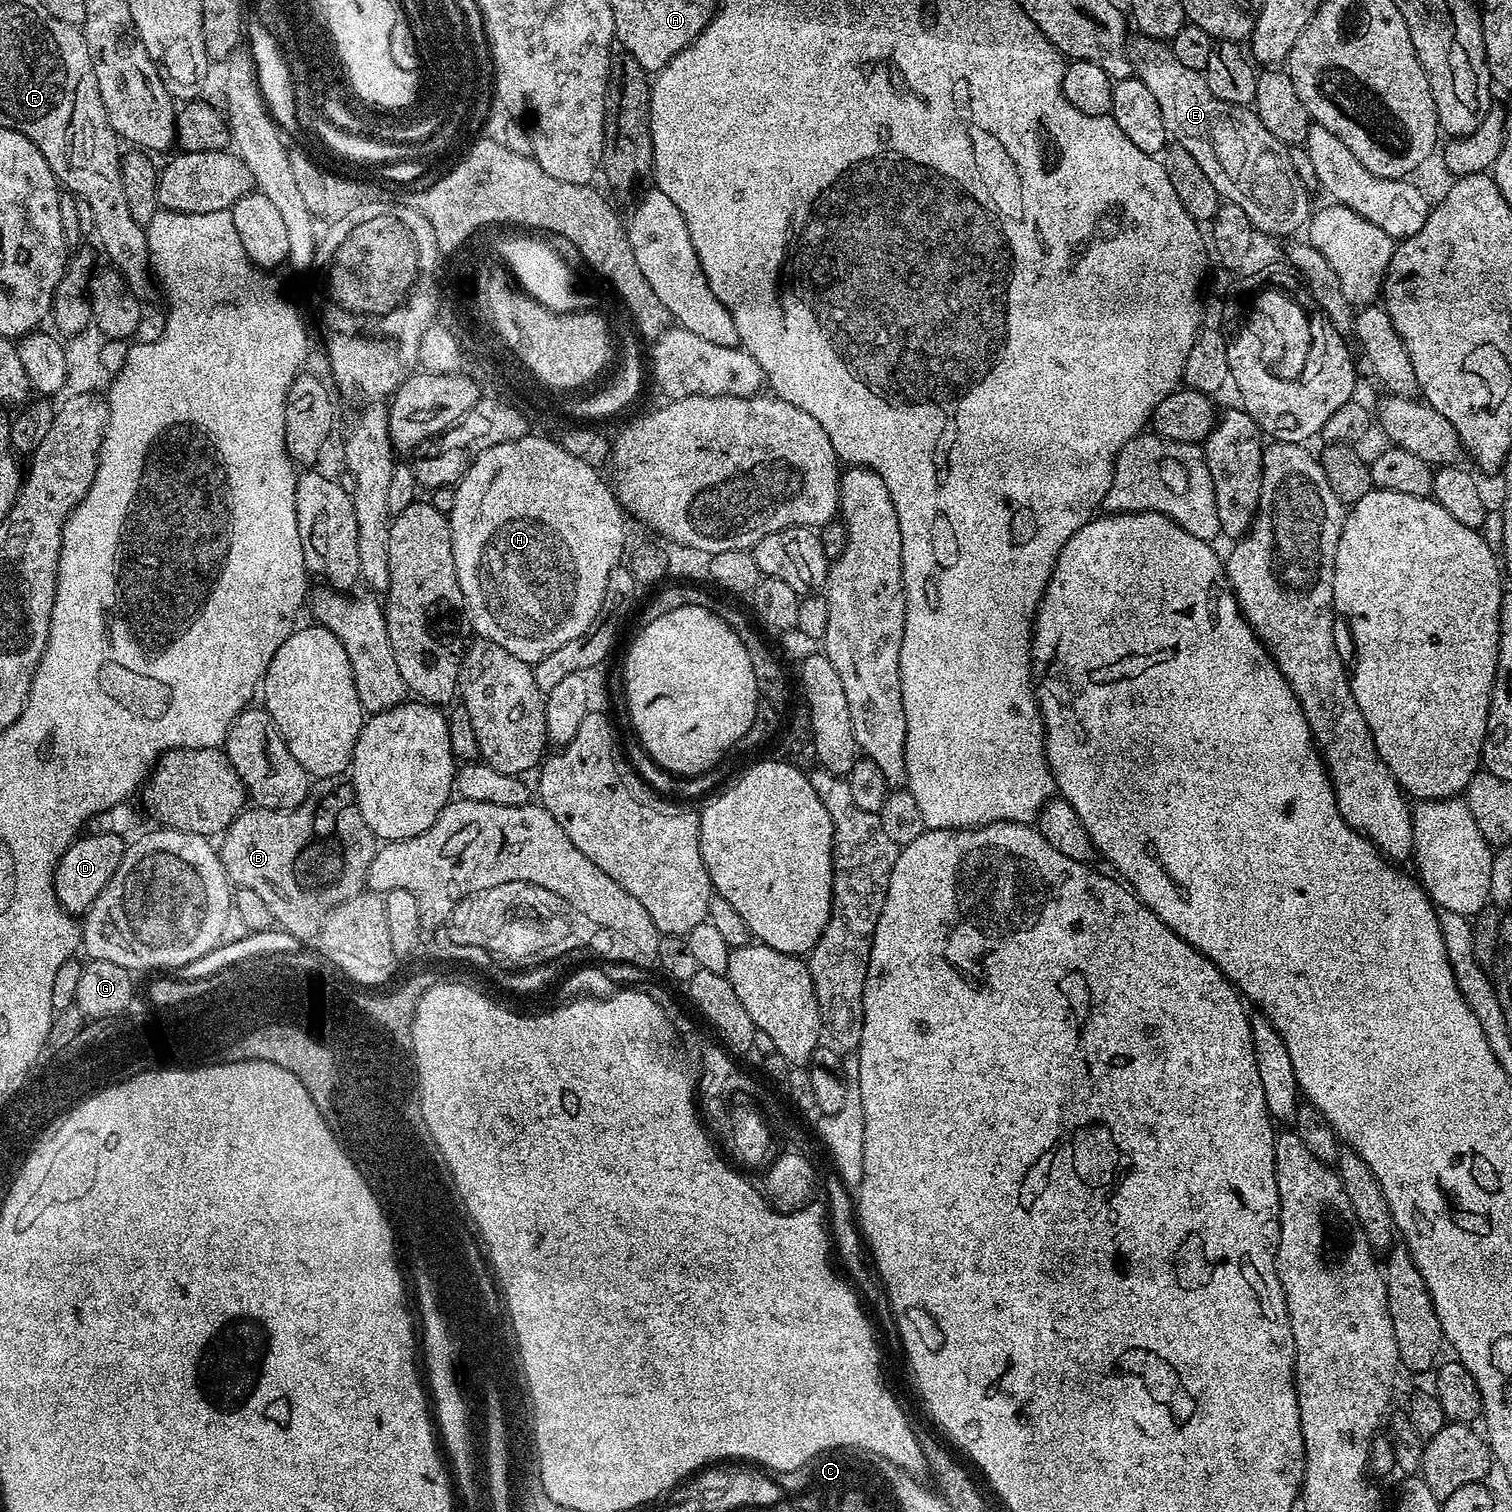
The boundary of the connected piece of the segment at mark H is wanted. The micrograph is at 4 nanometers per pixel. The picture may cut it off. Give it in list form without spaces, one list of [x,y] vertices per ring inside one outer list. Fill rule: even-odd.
[[[529,434],[511,440],[502,442],[498,446],[490,446],[474,458],[474,462],[464,475],[460,477],[455,485],[456,497],[454,506],[450,513],[452,522],[452,545],[454,546],[454,570],[458,574],[458,586],[462,590],[464,599],[463,611],[466,613],[467,623],[477,633],[475,634],[481,640],[489,640],[502,650],[510,650],[514,658],[522,658],[522,662],[533,666],[540,663],[542,658],[554,654],[566,642],[574,642],[586,631],[593,627],[592,623],[597,623],[600,607],[606,594],[606,582],[608,576],[621,563],[622,557],[626,552],[626,537],[624,538],[624,520],[626,513],[620,507],[619,500],[611,483],[608,484],[599,476],[597,465],[587,464],[582,458],[576,458],[566,450],[563,443],[547,440],[544,436],[535,436]]]

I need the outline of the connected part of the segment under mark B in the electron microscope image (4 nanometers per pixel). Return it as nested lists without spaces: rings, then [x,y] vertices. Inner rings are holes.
[[[320,778],[309,787],[308,796],[296,808],[283,808],[282,810],[274,810],[273,808],[257,808],[249,807],[236,817],[236,821],[222,833],[222,839],[218,844],[220,853],[220,861],[224,867],[229,881],[233,885],[245,888],[246,890],[254,890],[254,894],[258,894],[258,898],[262,898],[262,902],[266,902],[266,906],[270,906],[270,914],[273,921],[283,931],[288,932],[298,941],[307,942],[308,939],[319,937],[322,930],[322,922],[330,914],[330,910],[334,910],[334,906],[338,906],[342,902],[346,902],[350,898],[354,898],[358,893],[365,891],[368,883],[368,871],[370,870],[370,862],[374,862],[378,841],[375,834],[370,830],[370,826],[366,826],[366,818],[362,818],[362,810],[356,804],[356,791],[352,789],[351,783],[345,782],[340,778]]]

